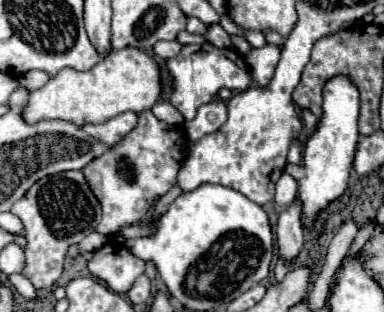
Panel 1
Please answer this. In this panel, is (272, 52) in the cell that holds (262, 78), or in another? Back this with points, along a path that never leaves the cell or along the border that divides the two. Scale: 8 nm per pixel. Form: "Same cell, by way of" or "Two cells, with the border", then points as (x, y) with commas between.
Same cell, by way of (260, 70)

